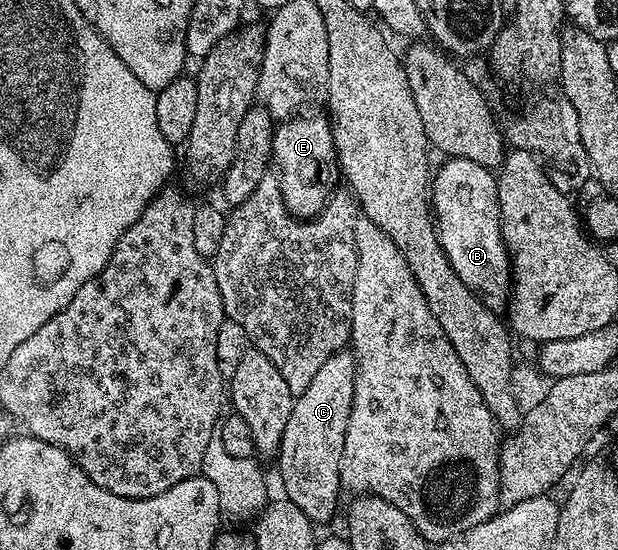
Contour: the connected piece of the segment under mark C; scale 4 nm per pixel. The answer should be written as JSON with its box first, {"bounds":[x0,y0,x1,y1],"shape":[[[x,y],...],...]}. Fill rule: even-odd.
{"bounds":[278,348,355,524],"shape":[[[348,348],[334,352],[334,356],[318,368],[306,392],[295,395],[290,420],[286,420],[286,432],[282,432],[278,463],[280,478],[284,481],[283,493],[289,502],[298,504],[314,524],[330,521],[342,497],[342,448],[346,444],[346,428],[354,404],[355,379],[355,354]]]}

